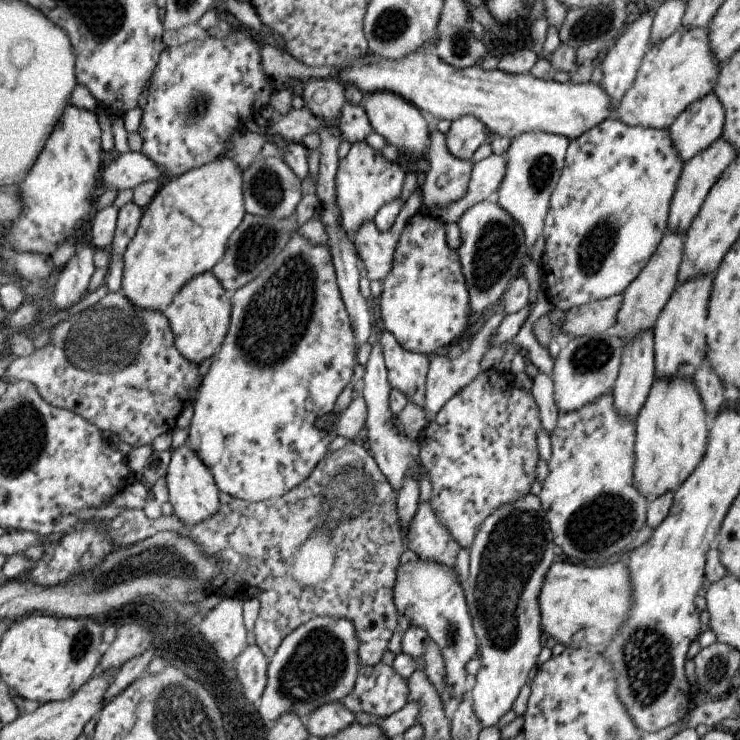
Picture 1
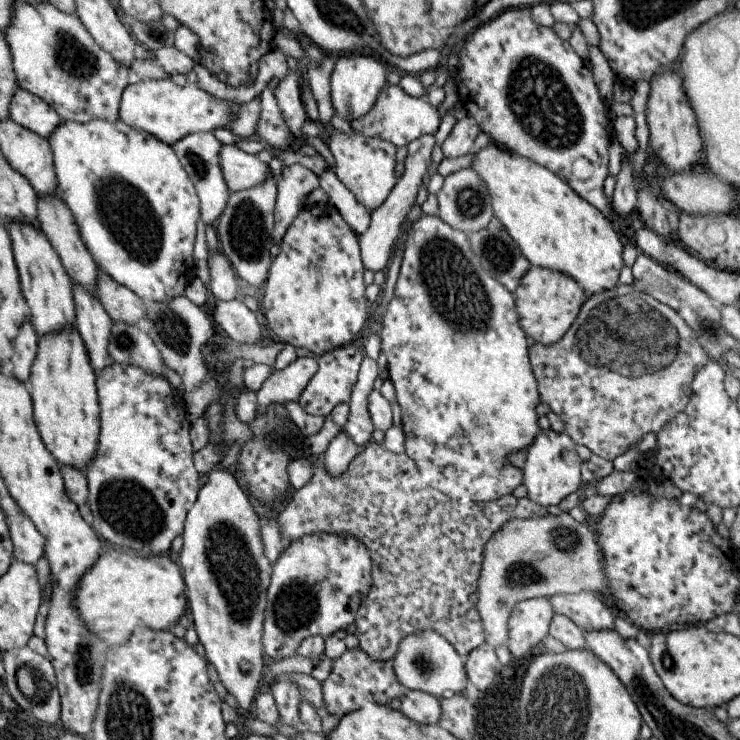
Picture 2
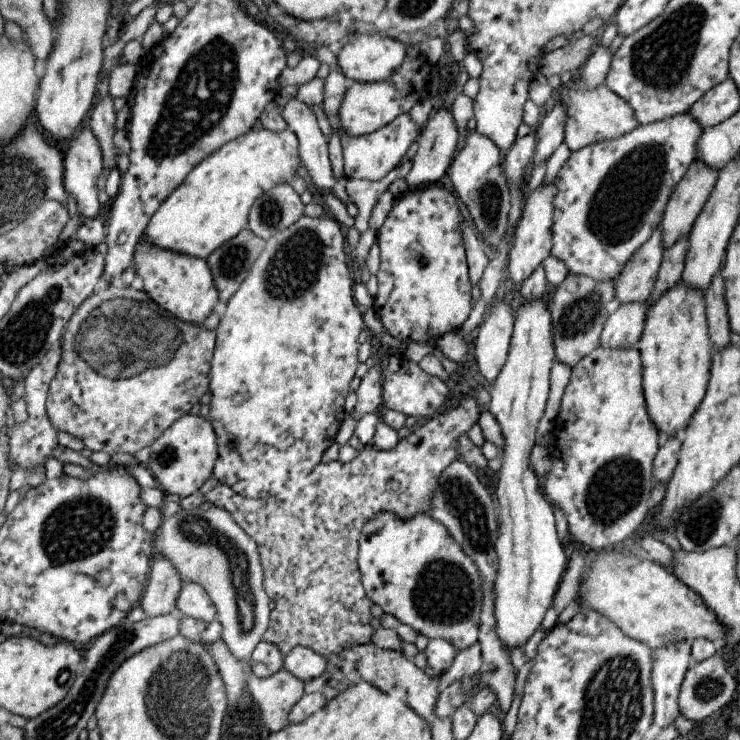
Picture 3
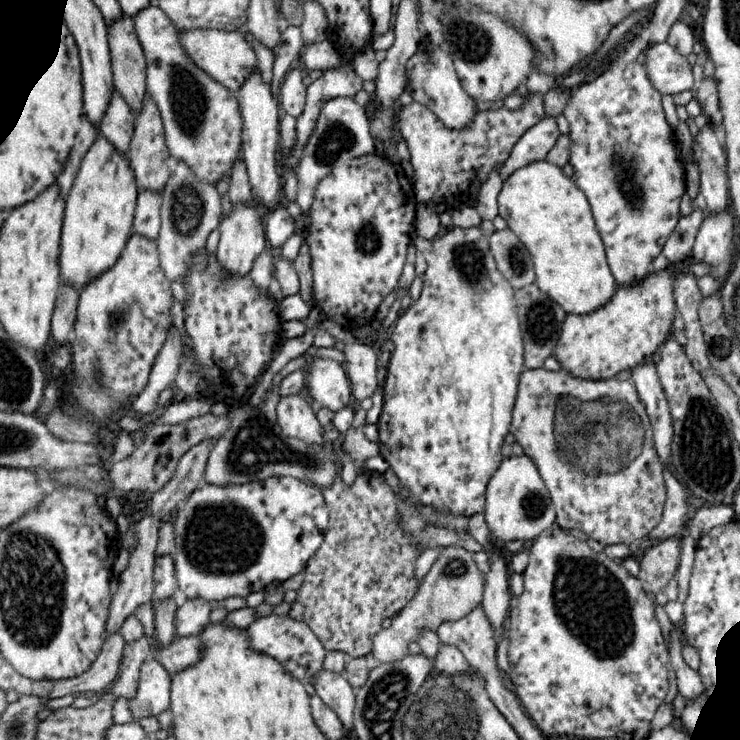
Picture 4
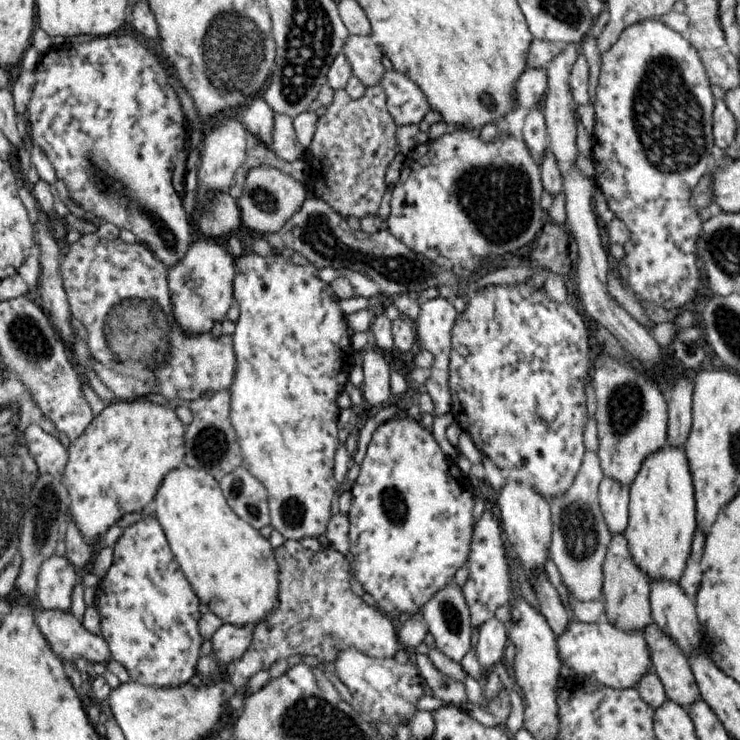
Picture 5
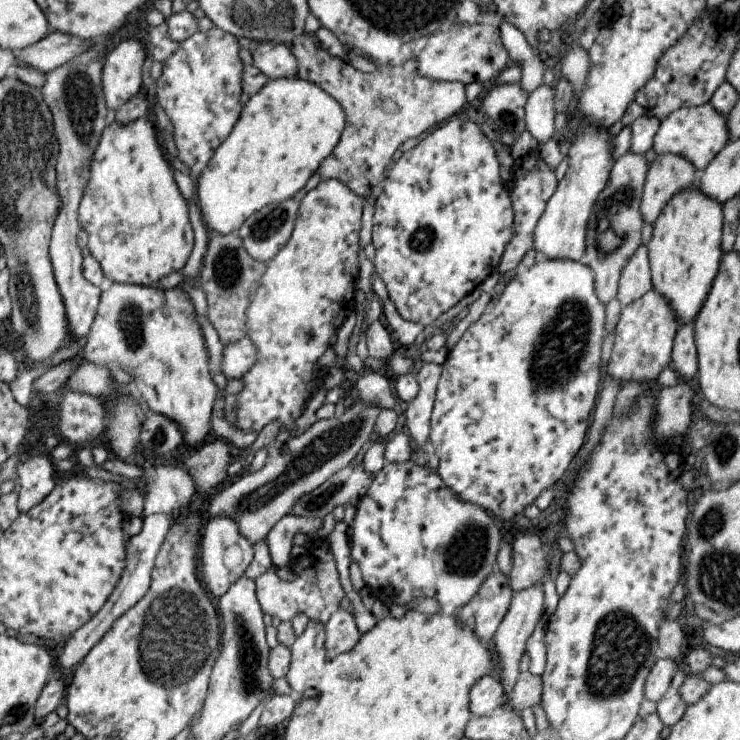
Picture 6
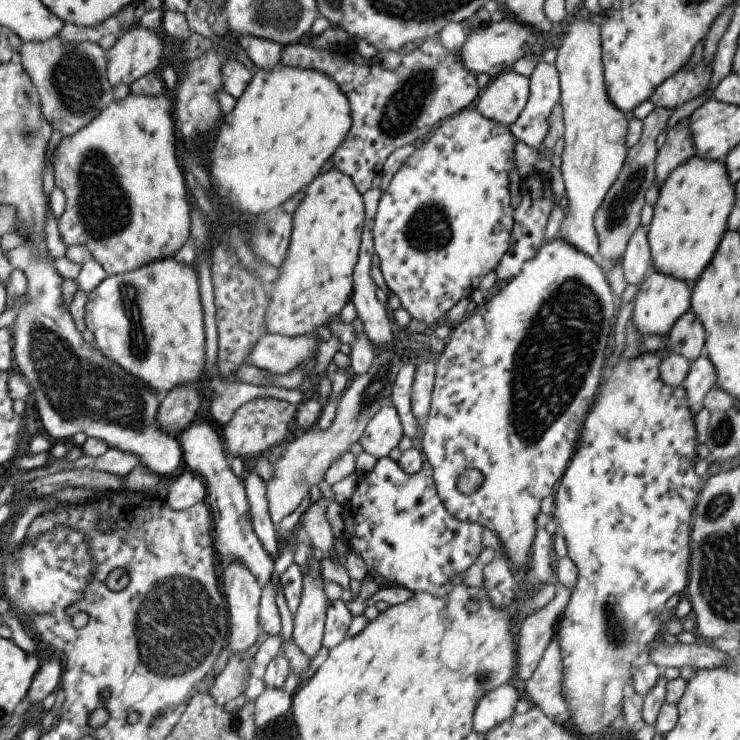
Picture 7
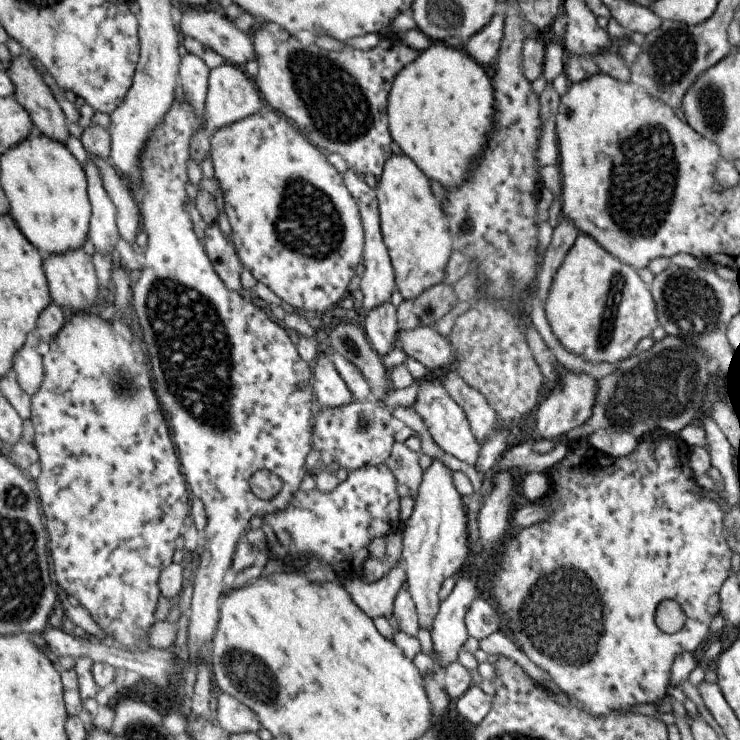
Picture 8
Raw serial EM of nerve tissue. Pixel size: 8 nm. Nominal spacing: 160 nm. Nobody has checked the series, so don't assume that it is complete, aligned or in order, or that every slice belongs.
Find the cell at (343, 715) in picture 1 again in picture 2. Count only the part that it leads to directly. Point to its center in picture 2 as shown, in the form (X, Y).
(418, 706)

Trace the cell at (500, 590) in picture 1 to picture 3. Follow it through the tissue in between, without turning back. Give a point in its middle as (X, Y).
(531, 561)

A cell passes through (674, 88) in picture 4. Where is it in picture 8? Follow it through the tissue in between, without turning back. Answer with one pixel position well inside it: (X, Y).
(458, 0)

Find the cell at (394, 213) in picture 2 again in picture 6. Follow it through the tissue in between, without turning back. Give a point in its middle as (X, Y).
(277, 61)

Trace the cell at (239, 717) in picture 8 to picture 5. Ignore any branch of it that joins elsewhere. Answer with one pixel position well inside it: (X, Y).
(531, 86)

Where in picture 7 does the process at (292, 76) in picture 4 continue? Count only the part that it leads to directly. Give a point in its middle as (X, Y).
(530, 128)

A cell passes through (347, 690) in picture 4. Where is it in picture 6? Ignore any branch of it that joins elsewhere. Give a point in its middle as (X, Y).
(309, 661)

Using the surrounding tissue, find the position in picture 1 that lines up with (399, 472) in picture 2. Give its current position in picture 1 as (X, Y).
(340, 472)

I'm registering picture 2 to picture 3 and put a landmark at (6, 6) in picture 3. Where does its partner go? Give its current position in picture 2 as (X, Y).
(733, 6)

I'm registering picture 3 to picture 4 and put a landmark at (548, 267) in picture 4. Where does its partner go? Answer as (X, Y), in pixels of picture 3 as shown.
(238, 212)

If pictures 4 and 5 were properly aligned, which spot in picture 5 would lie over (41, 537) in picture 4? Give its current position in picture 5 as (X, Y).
(669, 154)

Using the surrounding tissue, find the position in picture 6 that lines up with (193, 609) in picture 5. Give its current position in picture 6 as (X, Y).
(242, 101)

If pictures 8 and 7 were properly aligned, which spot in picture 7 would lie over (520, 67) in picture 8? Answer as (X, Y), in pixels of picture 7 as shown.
(219, 67)

